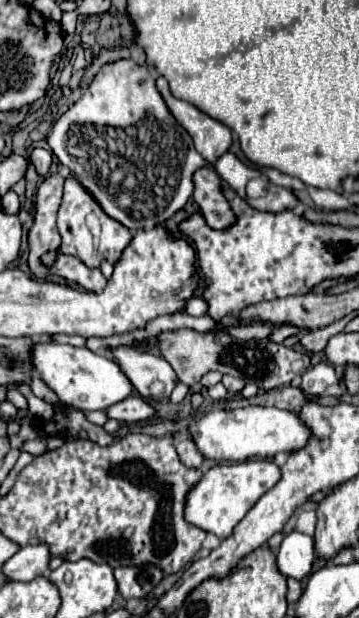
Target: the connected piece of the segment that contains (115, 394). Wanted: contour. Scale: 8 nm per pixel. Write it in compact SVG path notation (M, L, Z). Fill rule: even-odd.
M36 344L32 350L34 368L40 372L42 380L58 394L60 402L78 410L106 410L108 406L128 398L132 394L132 384L120 366L88 348L76 348L70 344Z

